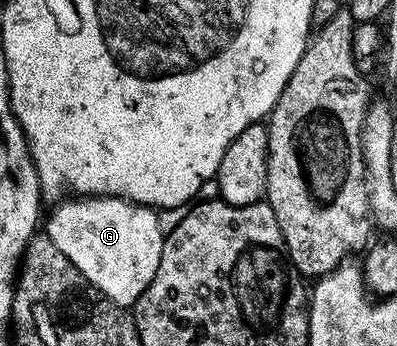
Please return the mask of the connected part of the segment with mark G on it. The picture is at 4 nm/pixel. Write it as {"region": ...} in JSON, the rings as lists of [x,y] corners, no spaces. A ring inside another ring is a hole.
{"region":[[[72,196],[61,201],[60,206],[48,218],[46,233],[50,240],[114,304],[131,308],[136,305],[138,296],[146,292],[155,272],[158,272],[158,260],[162,260],[162,244],[164,233],[159,230],[157,211],[150,206],[138,206],[126,198],[110,198],[107,196]]]}

